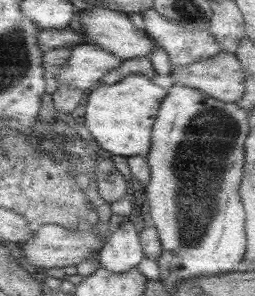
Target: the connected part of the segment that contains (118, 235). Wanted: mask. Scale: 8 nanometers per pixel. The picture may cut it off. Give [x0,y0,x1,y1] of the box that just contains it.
[96,221,144,275]

